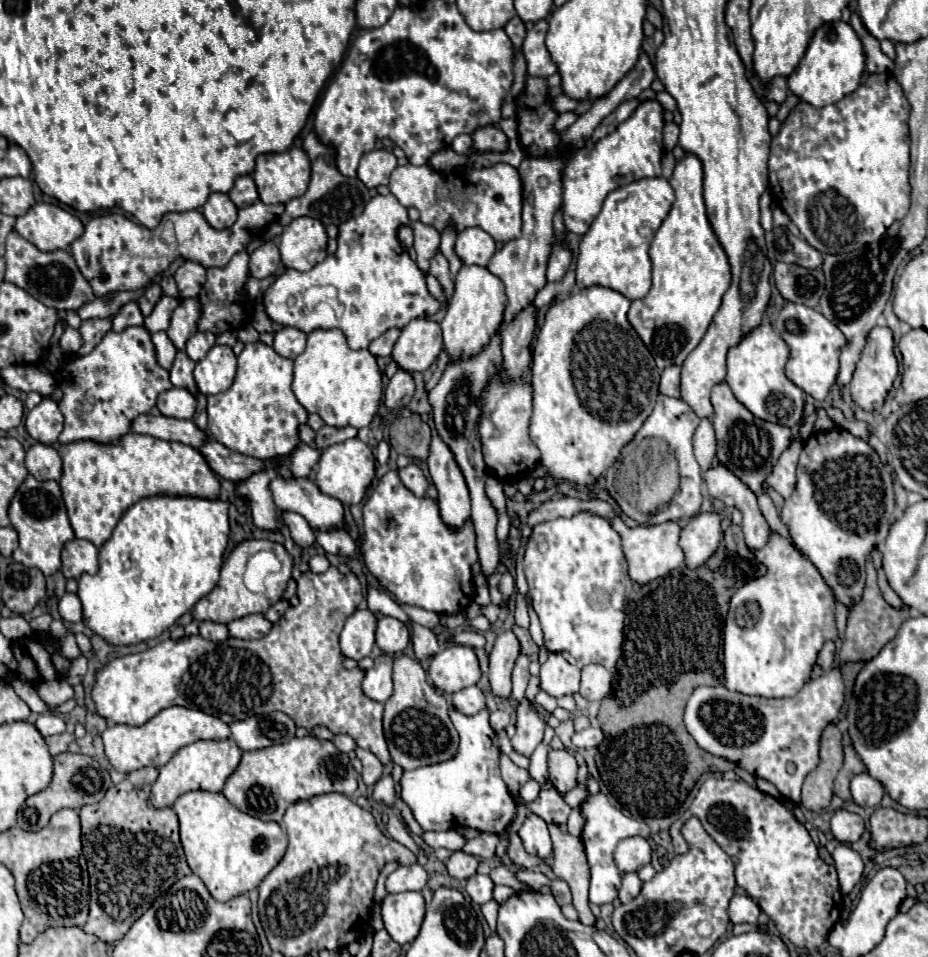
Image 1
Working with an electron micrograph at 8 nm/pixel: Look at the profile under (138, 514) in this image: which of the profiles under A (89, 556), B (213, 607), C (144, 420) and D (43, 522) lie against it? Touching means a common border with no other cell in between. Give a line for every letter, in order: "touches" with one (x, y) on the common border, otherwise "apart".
A: touches (97, 570)
B: touches (213, 588)
C: apart
D: apart

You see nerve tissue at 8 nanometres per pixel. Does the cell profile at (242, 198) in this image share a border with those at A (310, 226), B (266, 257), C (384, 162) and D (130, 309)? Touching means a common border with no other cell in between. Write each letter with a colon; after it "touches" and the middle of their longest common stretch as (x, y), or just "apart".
A: apart
B: apart
C: apart
D: apart

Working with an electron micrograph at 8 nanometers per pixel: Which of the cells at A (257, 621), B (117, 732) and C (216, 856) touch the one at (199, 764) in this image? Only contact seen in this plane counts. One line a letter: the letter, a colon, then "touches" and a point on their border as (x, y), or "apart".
A: apart
B: touches (192, 743)
C: touches (193, 790)

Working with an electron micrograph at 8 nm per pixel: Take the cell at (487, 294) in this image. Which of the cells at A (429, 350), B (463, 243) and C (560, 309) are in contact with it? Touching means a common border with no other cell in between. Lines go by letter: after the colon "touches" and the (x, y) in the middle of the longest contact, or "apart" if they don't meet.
A: touches (441, 334)
B: touches (475, 264)
C: apart

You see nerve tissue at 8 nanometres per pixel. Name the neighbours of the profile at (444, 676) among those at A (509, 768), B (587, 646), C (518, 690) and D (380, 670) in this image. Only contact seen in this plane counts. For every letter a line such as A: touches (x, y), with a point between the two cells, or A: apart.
A: apart
B: apart
C: apart
D: apart

